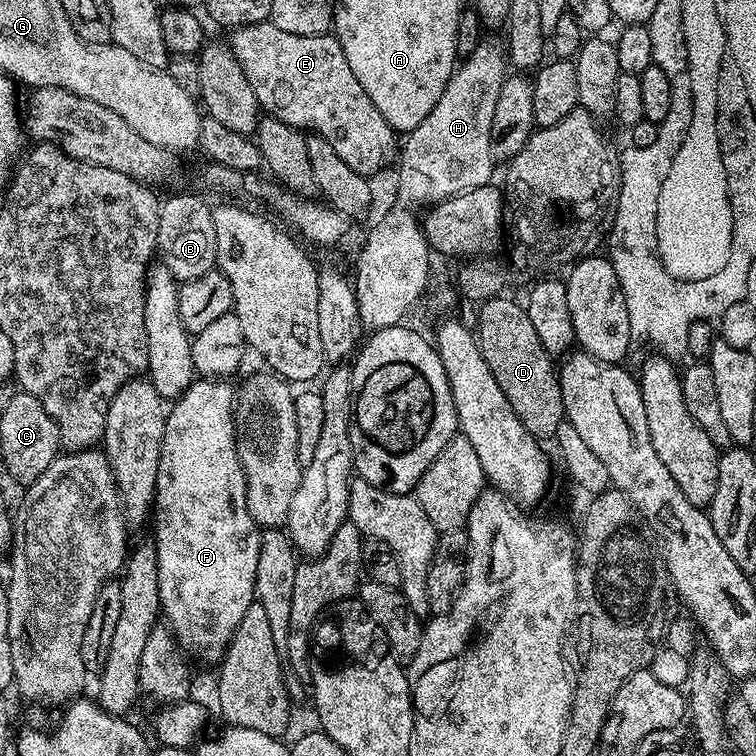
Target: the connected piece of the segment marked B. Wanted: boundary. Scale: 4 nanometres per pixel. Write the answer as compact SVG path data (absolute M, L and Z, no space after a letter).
M188 192L165 199L160 205L156 246L159 263L166 266L177 282L202 278L202 274L213 271L216 268L216 231L210 204Z

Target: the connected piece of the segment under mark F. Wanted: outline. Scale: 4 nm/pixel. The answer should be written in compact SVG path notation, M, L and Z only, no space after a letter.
M197 378L192 385L175 401L176 404L167 409L168 421L166 434L162 438L162 454L158 462L158 478L156 479L156 498L154 501L154 520L156 516L156 537L154 543L158 554L158 590L160 591L160 611L181 649L189 657L197 656L200 660L223 660L232 640L234 630L238 630L238 622L242 622L242 614L254 602L256 594L256 571L258 570L258 550L260 549L261 529L250 518L250 510L246 506L246 478L238 458L236 449L236 397L237 393L224 378Z

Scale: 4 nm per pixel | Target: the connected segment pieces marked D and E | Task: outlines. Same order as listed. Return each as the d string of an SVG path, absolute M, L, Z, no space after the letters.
M504 294L493 296L479 305L480 313L474 324L476 343L480 345L482 358L486 358L486 366L490 366L490 374L494 374L498 386L502 386L502 394L506 394L506 402L510 402L514 414L518 414L522 426L544 442L547 436L548 439L555 437L558 424L566 419L558 370L546 346L538 339L523 303L516 301L515 304L506 297Z
M271 22L247 24L231 33L230 47L238 58L246 78L256 95L257 105L267 115L286 122L292 128L307 130L309 133L326 138L330 146L334 146L334 154L350 166L358 174L370 177L380 168L391 165L398 156L398 136L392 127L378 114L374 102L362 90L358 78L354 78L354 70L350 70L350 62L346 62L346 54L342 54L342 46L335 35L303 36L289 34L286 30L278 30Z

